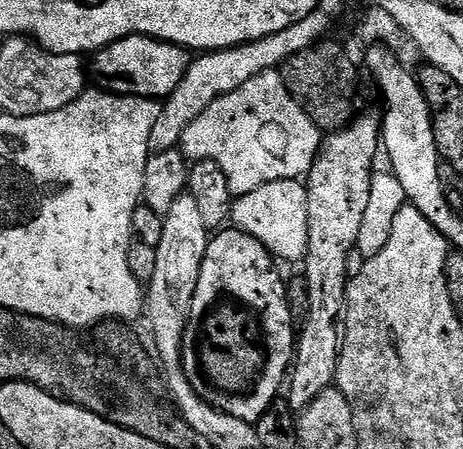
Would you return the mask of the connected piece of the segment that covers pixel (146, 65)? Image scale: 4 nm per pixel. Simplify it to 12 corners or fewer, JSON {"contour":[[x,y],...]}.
{"contour":[[127,36],[94,53],[104,92],[162,101],[181,86],[188,49]]}

